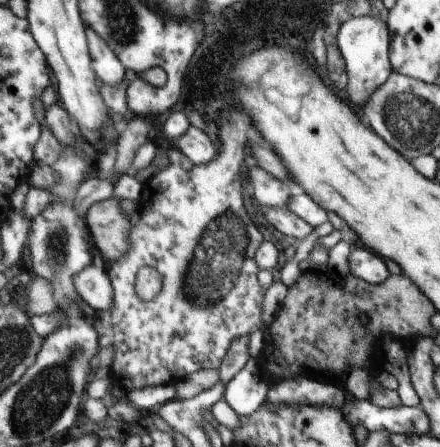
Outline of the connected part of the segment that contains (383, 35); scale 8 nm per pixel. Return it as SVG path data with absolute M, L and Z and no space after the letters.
M354 17L343 22L337 30L337 47L345 62L347 72L346 94L356 106L366 104L369 96L392 74L390 55L390 32L387 24L380 18Z

